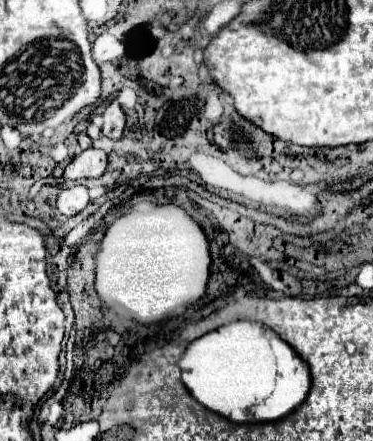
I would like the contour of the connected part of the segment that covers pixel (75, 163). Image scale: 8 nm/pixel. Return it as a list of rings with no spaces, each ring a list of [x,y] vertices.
[[[88,148],[82,154],[78,154],[66,168],[64,178],[66,180],[84,180],[84,178],[98,178],[106,172],[108,166],[108,154],[104,150]]]

